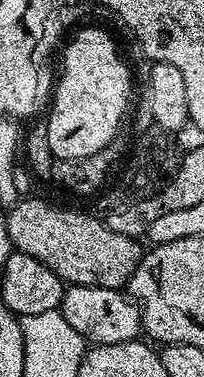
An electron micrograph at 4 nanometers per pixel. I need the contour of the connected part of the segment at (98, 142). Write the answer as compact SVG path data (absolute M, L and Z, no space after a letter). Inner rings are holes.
M104 29L78 30L64 49L64 66L48 113L47 152L65 161L102 151L121 132L120 120L128 109L131 93L132 77L127 63L120 58L115 39Z

